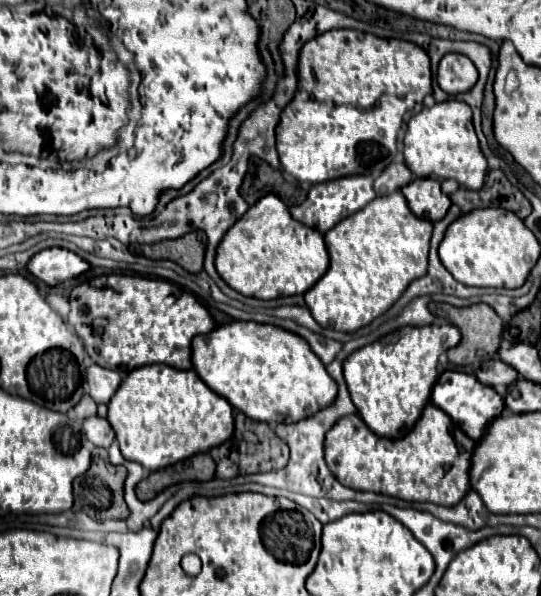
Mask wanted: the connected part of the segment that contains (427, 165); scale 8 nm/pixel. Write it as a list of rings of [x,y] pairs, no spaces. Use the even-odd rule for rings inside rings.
[[[449,99],[445,103],[435,103],[433,107],[423,107],[411,117],[405,133],[405,163],[417,177],[433,179],[455,179],[459,185],[479,191],[487,175],[487,159],[479,147],[479,139],[473,127],[473,111],[467,103]]]

